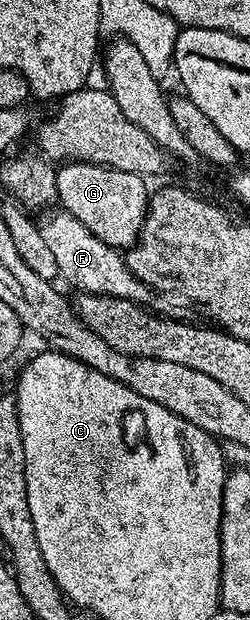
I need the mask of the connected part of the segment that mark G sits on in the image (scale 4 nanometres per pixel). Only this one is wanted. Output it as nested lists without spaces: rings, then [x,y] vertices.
[[[66,162],[58,168],[56,178],[58,204],[84,222],[109,248],[129,250],[138,241],[146,217],[148,191],[142,180],[145,179],[137,172],[106,168],[102,164]]]

